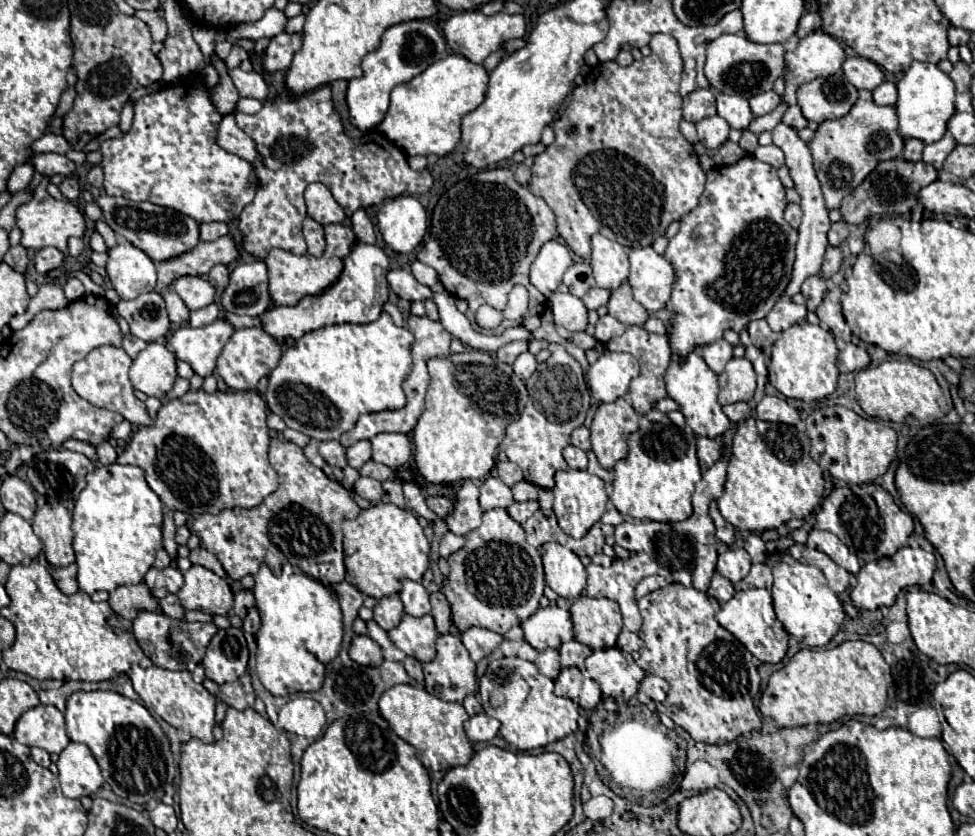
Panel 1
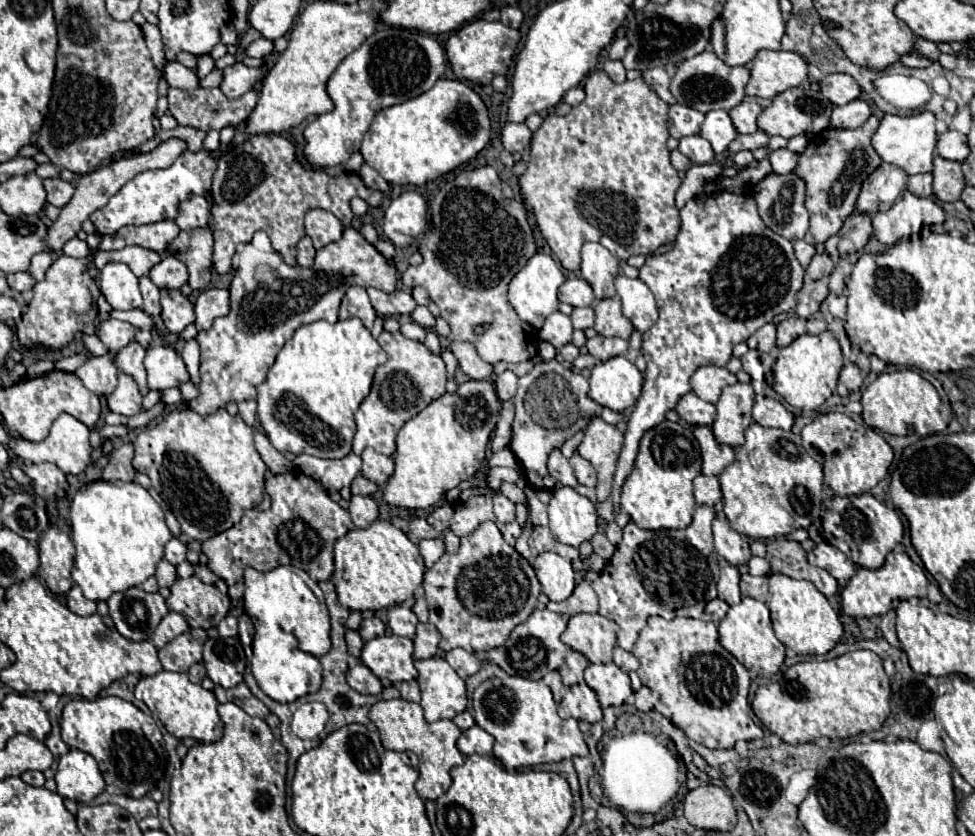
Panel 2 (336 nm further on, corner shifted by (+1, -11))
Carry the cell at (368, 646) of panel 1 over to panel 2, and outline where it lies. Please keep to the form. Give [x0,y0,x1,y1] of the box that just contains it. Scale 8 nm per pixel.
[347,662,383,694]

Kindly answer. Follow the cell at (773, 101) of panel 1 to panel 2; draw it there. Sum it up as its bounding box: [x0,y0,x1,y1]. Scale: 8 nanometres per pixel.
[729,98,763,134]

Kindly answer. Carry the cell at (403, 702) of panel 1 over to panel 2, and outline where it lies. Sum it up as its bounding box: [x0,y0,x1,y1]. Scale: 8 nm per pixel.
[371,700,463,800]

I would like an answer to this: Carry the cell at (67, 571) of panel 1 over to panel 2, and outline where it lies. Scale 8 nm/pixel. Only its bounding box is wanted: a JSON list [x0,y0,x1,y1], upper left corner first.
[67,584,97,616]

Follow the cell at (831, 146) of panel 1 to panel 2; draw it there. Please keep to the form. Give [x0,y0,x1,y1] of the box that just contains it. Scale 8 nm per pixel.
[795,116,881,244]

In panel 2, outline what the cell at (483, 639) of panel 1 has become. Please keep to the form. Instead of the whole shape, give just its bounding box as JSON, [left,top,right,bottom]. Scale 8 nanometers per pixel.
[445,648,481,680]

